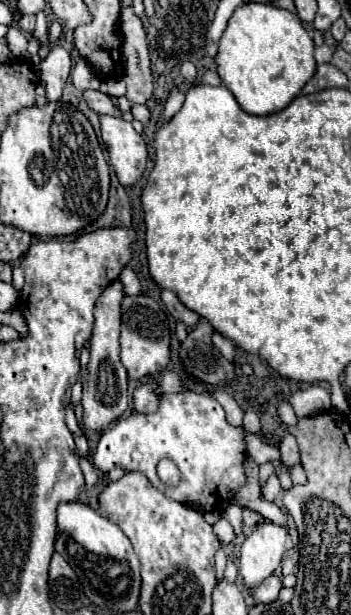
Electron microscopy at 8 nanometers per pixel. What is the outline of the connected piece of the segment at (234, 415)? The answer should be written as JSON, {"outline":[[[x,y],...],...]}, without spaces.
{"outline":[[[213,391],[211,393],[221,405],[223,405],[223,409],[225,409],[225,415],[227,415],[227,421],[231,423],[231,425],[235,425],[235,427],[241,427],[243,425],[243,409],[239,407],[239,403],[229,395],[229,393],[225,393],[225,391]]]}

